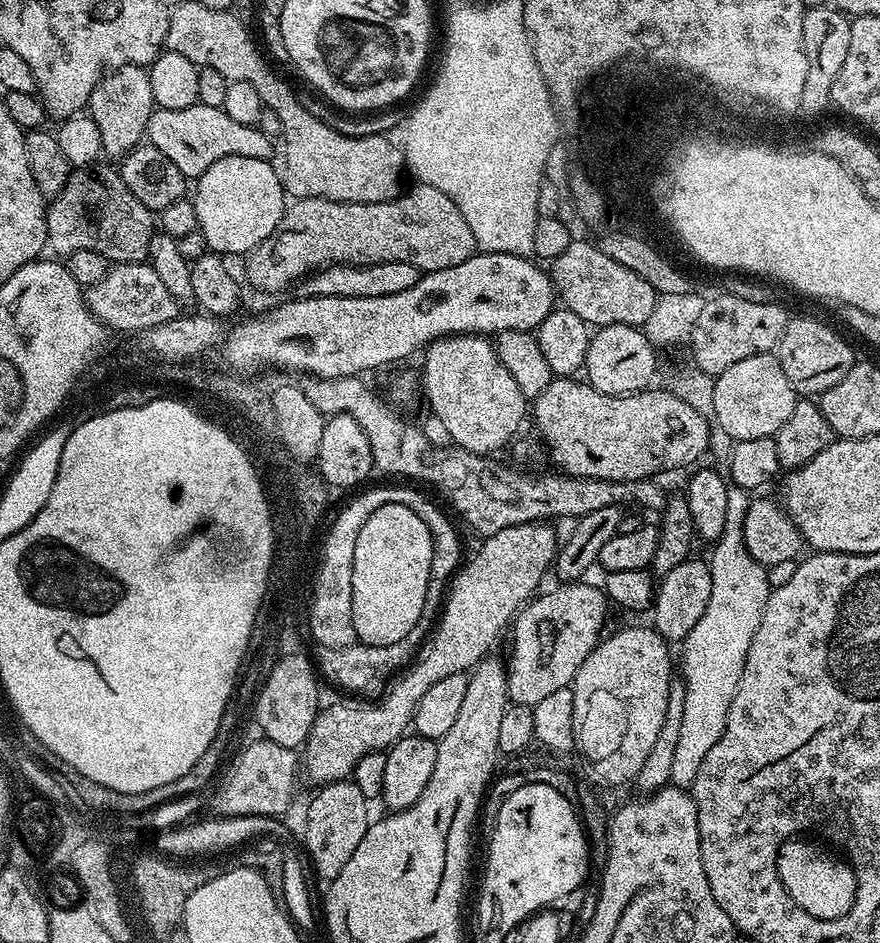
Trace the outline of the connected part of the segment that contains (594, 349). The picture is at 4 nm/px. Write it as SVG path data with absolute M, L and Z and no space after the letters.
M615 324L605 328L596 328L592 332L592 341L584 363L586 373L588 372L587 383L611 396L630 396L634 392L645 391L651 385L648 383L656 376L656 352L657 349L639 327L631 328L625 324Z

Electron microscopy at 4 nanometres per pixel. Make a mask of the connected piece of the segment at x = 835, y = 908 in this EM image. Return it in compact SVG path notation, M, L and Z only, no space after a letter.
M793 838L780 848L776 865L782 886L786 886L790 898L794 898L806 914L814 914L814 918L823 920L842 918L856 901L856 872L847 859L831 856L818 845L807 844L806 841L804 838Z

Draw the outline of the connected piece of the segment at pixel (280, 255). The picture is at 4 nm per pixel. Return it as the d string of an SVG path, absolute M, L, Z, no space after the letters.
M419 182L411 186L413 188L409 192L407 189L394 200L373 204L347 204L323 200L317 196L289 203L280 219L279 228L274 229L257 248L247 253L249 282L260 292L284 292L321 268L331 268L338 264L359 266L378 262L410 262L421 273L425 273L458 266L458 262L466 262L466 258L477 255L474 233L470 231L466 218L462 218L462 210L450 202L448 195L442 190L434 190L434 186Z

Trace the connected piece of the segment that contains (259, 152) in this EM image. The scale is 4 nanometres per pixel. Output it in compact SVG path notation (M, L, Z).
M202 103L191 104L182 110L166 110L156 108L153 111L148 131L147 143L152 144L178 170L182 170L185 178L199 178L210 170L214 162L218 162L227 156L241 156L242 158L258 158L259 160L271 161L273 141L257 126L242 126L242 122L234 122L230 114L226 114L223 108L206 106Z

